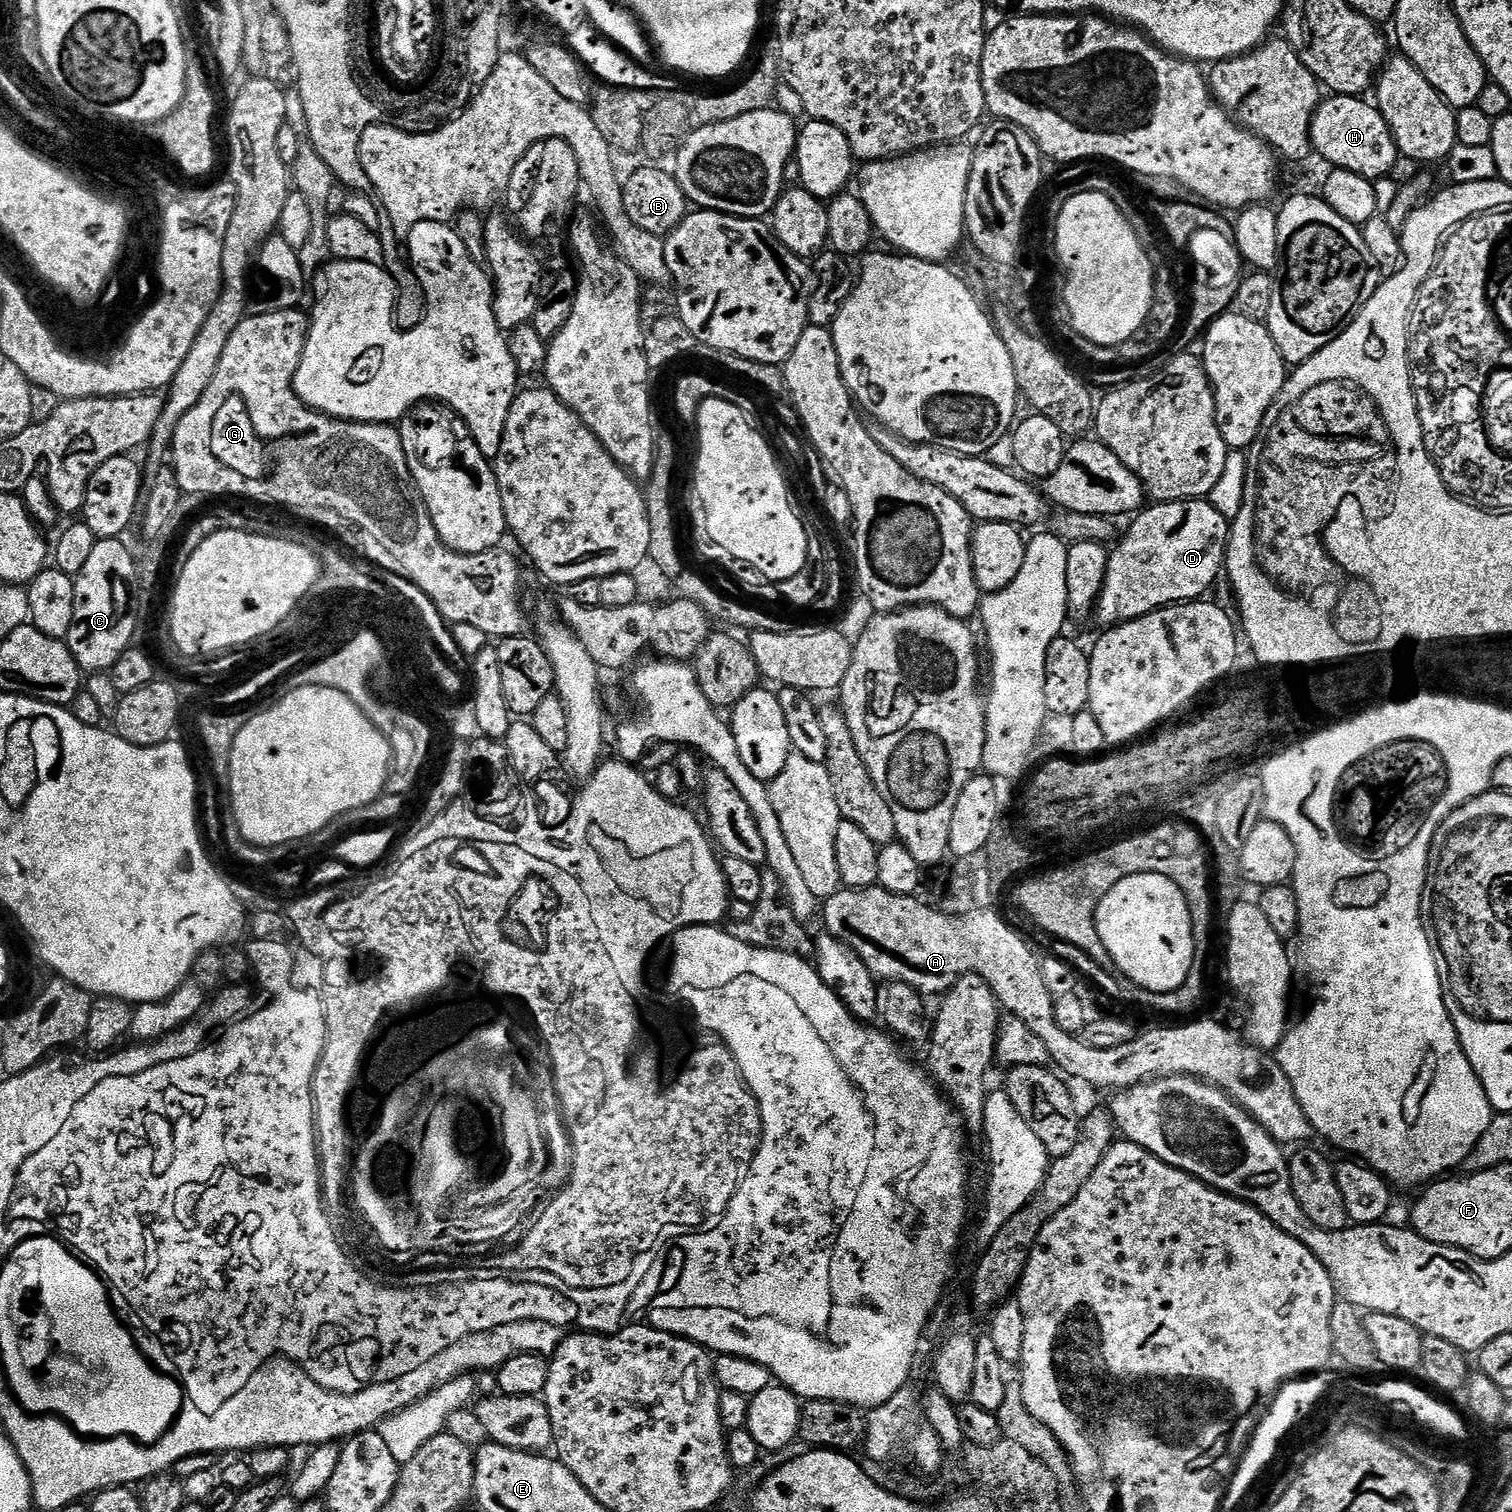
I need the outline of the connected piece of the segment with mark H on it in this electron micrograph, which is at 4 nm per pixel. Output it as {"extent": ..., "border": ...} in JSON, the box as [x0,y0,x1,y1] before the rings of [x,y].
{"extent":[1312,95,1398,180],"border":[[[1329,95],[1321,99],[1312,115],[1312,147],[1315,155],[1329,160],[1332,168],[1345,168],[1362,174],[1368,180],[1387,177],[1398,155],[1396,140],[1390,126],[1375,103],[1360,96]]]}

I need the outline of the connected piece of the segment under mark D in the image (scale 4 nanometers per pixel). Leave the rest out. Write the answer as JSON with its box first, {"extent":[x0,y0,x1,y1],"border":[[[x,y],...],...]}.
{"extent":[1094,498,1230,626],"border":[[[1204,498],[1156,502],[1151,506],[1135,513],[1133,520],[1136,521],[1129,526],[1124,537],[1119,537],[1120,545],[1111,549],[1104,585],[1094,609],[1095,619],[1100,619],[1104,626],[1125,624],[1159,608],[1167,608],[1169,604],[1199,600],[1219,576],[1221,579],[1226,564],[1230,521]]]}

